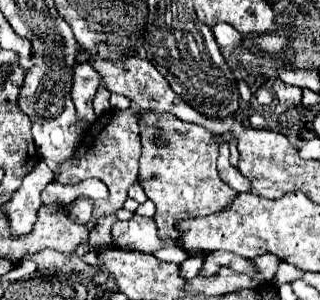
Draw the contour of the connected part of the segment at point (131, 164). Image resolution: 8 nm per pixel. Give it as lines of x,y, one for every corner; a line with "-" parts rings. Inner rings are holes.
131,103
131,107
125,111
109,111
103,117
99,117
87,129
79,149
55,173
53,181
61,183
61,185
75,185
87,177
97,177
107,185
109,197
107,197
107,201
93,201
93,217
89,223
85,223
87,231
91,231
95,227
99,217
115,215
127,199
127,189
137,181
139,157
141,157
141,141
139,141
139,127
137,127
139,113
141,113
141,109

